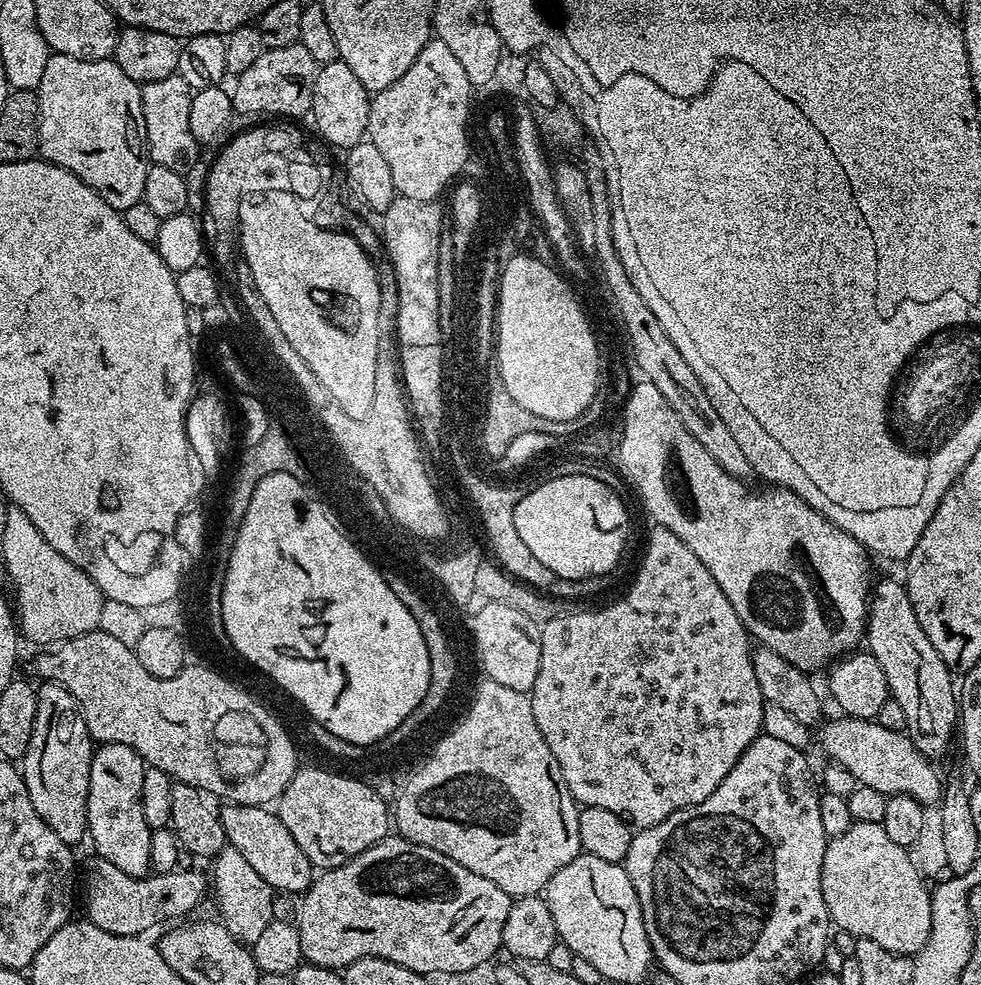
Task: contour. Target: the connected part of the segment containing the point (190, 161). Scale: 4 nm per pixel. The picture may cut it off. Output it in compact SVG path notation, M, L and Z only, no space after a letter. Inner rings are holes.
M179 74L140 85L144 119L142 127L149 161L185 174L191 173L191 168L195 166L198 151L194 134L190 134L190 102L193 91Z

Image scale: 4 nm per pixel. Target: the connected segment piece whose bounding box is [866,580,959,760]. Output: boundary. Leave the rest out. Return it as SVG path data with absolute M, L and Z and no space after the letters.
M879 580L873 585L869 606L868 626L866 629L866 646L886 674L886 680L891 697L901 703L906 713L907 735L915 744L915 748L923 756L938 760L950 746L952 736L955 737L958 726L959 705L956 684L952 682L951 667L944 663L934 644L922 630L917 615L914 614L913 604L909 600L907 587L900 581Z

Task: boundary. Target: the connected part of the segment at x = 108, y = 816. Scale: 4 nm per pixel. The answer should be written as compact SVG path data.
M100 744L93 751L88 791L88 836L96 847L95 855L108 859L135 877L147 877L150 862L152 828L142 814L142 778L146 765L130 746Z

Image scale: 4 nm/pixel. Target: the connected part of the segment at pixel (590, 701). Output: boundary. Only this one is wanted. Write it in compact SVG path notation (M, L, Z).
M659 526L653 527L648 536L648 549L644 552L644 561L636 572L636 581L628 588L628 593L621 600L600 608L597 612L569 611L567 616L559 616L548 620L540 629L542 642L542 662L538 666L538 678L534 678L534 686L530 693L534 722L538 722L538 730L542 730L542 738L546 738L546 746L550 746L550 754L558 758L558 766L562 770L562 778L566 778L566 786L576 799L577 805L589 808L602 806L602 810L610 810L618 814L637 829L649 828L683 808L694 806L698 802L706 802L714 790L734 770L738 758L761 735L763 729L762 714L766 703L762 690L758 690L758 677L754 674L752 661L753 649L748 648L750 633L744 627L734 606L730 606L730 598L722 594L722 586L714 582L714 574L698 562L698 554L675 536L670 530Z

